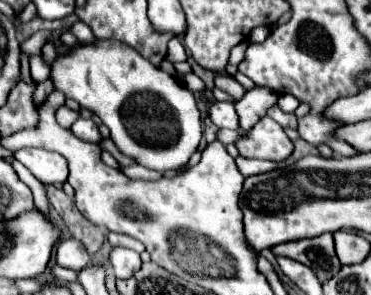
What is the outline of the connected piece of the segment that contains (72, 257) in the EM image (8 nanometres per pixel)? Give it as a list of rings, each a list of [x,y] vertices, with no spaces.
[[[65,238],[59,242],[59,248],[57,248],[57,264],[79,272],[83,270],[83,266],[91,264],[91,258],[79,240]]]

